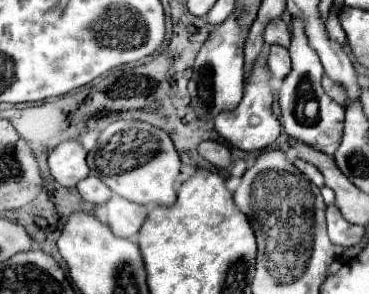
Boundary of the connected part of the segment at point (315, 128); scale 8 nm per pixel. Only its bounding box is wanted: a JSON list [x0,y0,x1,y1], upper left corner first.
[279,20,345,154]

